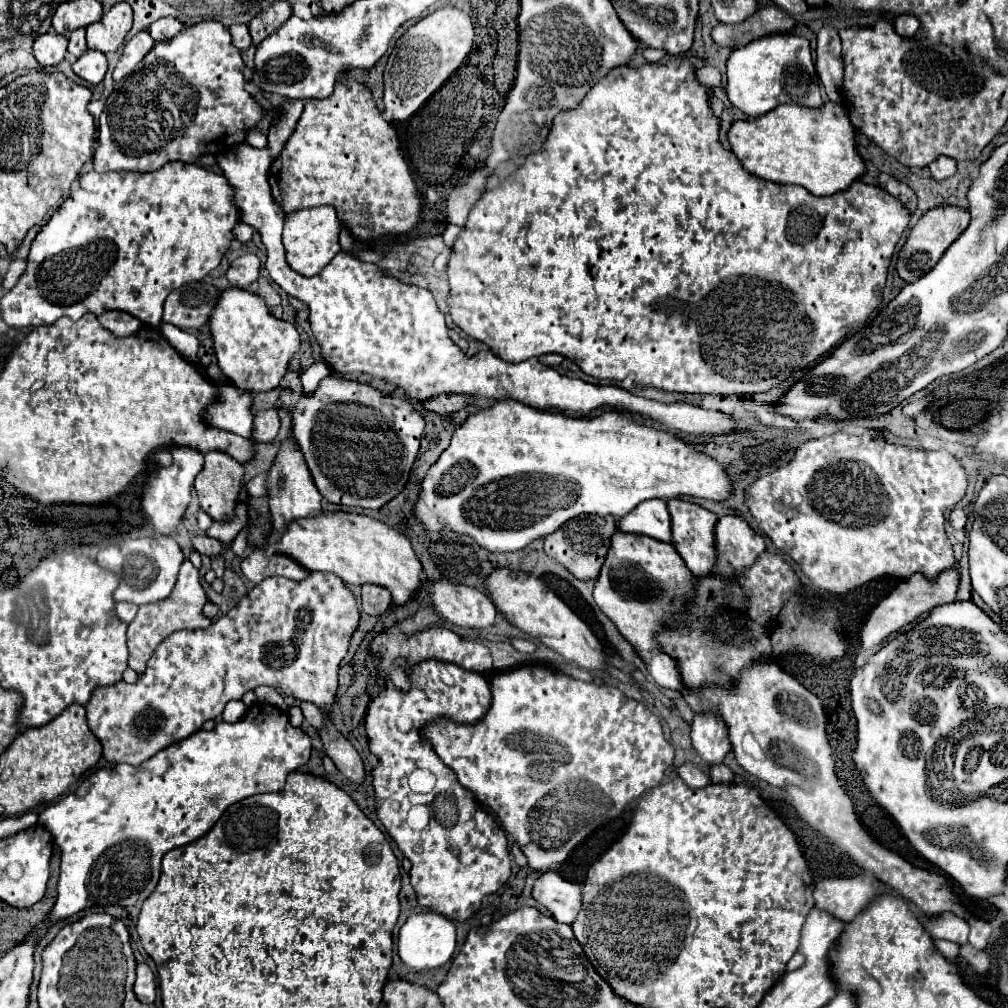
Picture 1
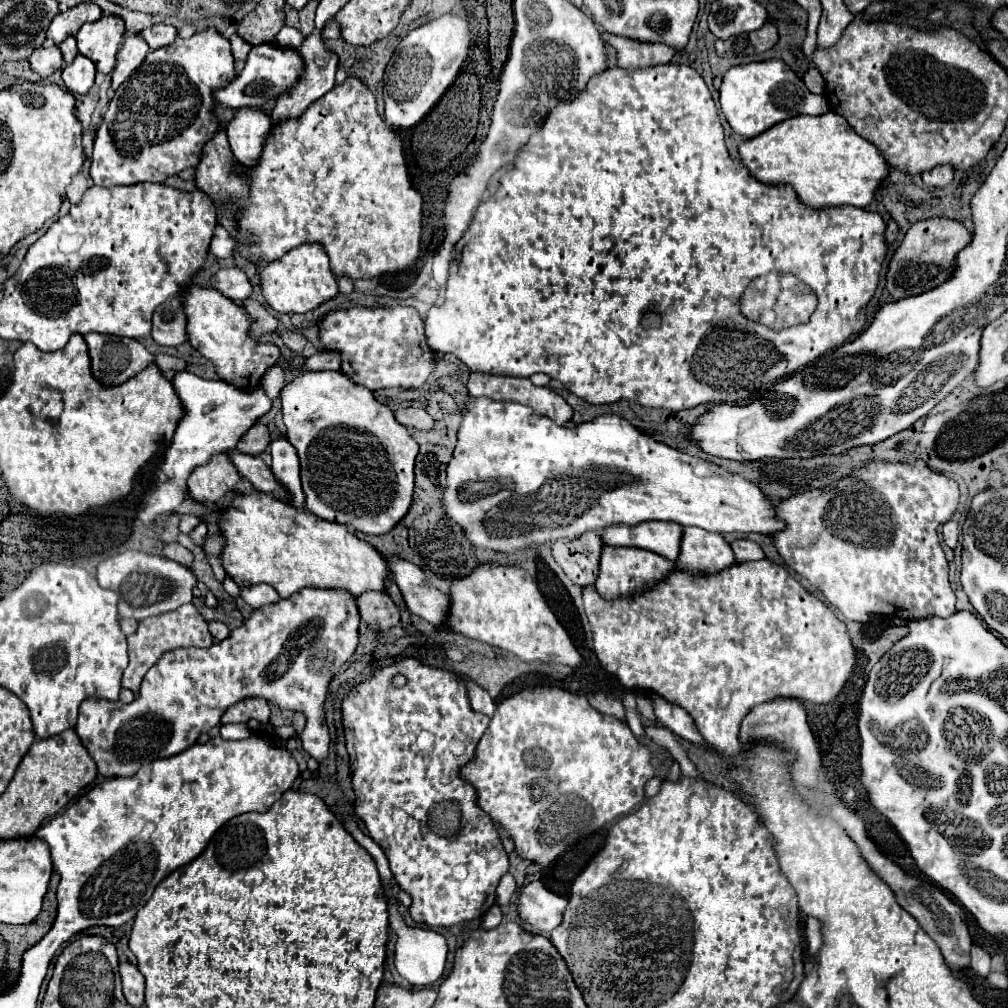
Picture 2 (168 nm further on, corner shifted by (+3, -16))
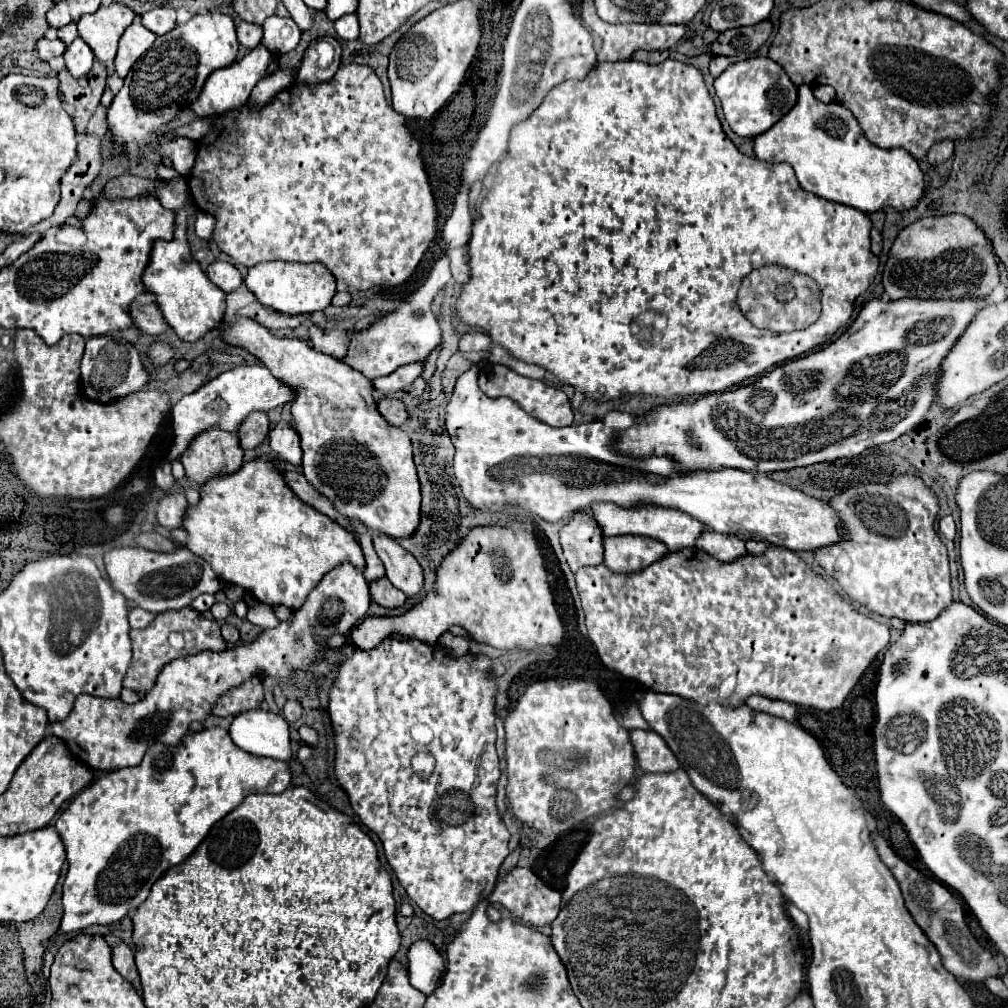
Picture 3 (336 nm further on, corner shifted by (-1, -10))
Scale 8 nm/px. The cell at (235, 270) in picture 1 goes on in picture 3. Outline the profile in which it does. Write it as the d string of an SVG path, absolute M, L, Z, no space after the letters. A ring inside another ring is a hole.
M214 260L208 270L206 270L208 278L212 284L216 284L220 290L224 290L226 294L236 290L242 284L242 276L240 272L230 264L230 262L222 262L222 260Z

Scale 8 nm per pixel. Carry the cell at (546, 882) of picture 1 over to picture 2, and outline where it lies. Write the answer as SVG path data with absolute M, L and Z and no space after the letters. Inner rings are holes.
M530 882L522 888L518 914L538 932L552 932L564 918L568 900L550 892L542 882Z

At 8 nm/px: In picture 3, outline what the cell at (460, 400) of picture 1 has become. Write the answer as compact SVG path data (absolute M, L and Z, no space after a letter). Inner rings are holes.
M382 398L376 402L380 414L384 416L384 420L388 420L388 424L392 426L402 426L408 420L406 408L400 400L392 400L392 398Z

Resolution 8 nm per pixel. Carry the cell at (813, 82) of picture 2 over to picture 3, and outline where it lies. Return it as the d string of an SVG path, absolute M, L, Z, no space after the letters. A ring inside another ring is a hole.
M802 84L798 90L804 90L804 96L798 96L796 106L776 126L754 138L758 160L788 162L806 192L866 214L886 206L898 212L918 206L926 194L926 182L918 160L908 150L872 144L848 108L820 102L813 94L812 84Z

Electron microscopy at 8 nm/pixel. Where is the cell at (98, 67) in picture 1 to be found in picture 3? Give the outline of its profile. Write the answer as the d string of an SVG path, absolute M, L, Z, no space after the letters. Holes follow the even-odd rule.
M78 36L64 52L64 60L66 60L66 68L70 70L70 74L74 78L82 78L88 74L88 70L92 68L92 50L88 48L88 44Z

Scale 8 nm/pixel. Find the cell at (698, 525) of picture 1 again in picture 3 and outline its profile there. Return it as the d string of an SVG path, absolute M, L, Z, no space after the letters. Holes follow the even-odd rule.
M702 532L702 536L696 540L696 548L722 560L732 562L746 554L744 540L736 534L716 534L716 532Z

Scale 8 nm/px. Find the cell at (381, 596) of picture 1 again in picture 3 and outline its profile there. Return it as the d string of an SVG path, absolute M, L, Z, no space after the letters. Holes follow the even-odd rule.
M386 576L370 582L370 594L372 594L374 602L384 608L398 608L406 602L406 596L398 588L394 588Z

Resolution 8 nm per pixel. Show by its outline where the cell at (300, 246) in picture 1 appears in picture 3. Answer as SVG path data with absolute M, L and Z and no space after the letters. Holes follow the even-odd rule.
M262 262L252 268L248 268L248 274L244 278L246 288L258 298L262 306L268 306L276 312L298 316L298 314L312 314L318 310L324 310L332 296L336 294L336 282L334 276L318 262L314 264L298 264L298 262Z

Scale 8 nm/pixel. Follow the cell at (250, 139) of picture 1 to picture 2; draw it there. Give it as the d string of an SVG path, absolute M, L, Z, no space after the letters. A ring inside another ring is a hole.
M238 108L234 120L228 124L228 140L234 156L246 164L254 166L260 160L262 144L270 132L270 116L256 108Z

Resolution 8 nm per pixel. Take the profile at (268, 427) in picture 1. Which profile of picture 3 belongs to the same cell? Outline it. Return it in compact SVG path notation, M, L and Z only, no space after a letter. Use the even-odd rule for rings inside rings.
M256 412L250 414L238 430L238 438L240 438L240 446L244 450L254 450L258 444L262 444L262 440L268 436L270 424L268 424L268 416L264 412Z

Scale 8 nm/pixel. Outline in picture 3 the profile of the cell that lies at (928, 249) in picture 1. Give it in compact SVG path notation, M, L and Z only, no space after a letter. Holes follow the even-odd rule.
M962 214L922 218L906 226L894 240L882 286L890 300L900 298L988 298L998 286L1000 272L994 260L992 240Z

